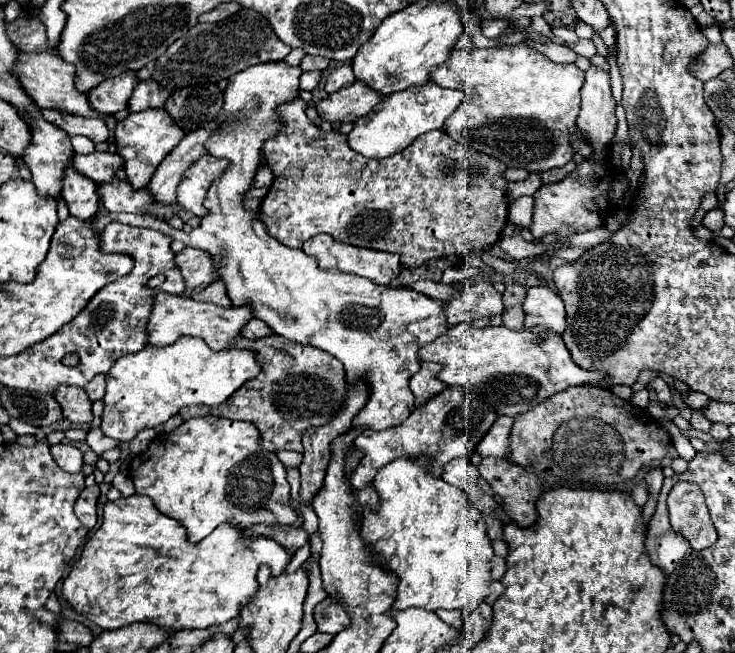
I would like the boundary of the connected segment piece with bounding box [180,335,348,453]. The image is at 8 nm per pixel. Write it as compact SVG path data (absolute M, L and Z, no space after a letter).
M270 335L264 339L236 337L230 347L254 349L258 353L256 357L262 367L262 373L252 381L246 381L246 385L240 387L224 405L218 405L216 409L194 405L188 409L180 409L180 415L184 419L198 415L218 415L250 421L260 429L260 445L268 451L276 453L280 449L288 449L302 453L304 431L308 427L320 427L332 421L332 417L342 409L346 401L348 381L340 361L322 349L292 343L280 335Z

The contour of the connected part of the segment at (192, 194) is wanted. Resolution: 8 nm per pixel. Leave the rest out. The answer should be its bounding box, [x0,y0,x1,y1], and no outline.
[178,155,228,217]

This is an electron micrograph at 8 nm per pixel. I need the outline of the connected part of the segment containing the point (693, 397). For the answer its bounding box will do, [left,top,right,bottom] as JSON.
[682,393,710,409]

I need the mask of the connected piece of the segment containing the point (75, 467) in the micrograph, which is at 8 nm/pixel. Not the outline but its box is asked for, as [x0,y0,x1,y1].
[52,443,82,473]

